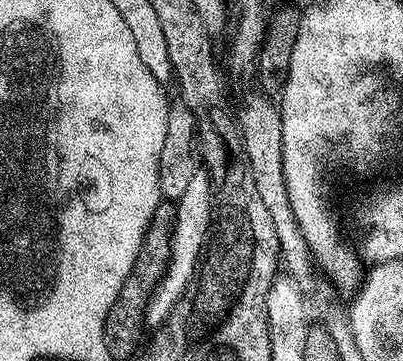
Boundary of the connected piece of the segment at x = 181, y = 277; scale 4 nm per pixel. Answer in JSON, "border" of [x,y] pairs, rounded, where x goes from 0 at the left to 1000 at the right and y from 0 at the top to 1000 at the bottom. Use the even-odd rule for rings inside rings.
{"border":[[[489,476],[476,485],[462,532],[447,551],[432,560],[437,601],[427,620],[427,673],[422,676],[422,709],[417,740],[407,748],[407,767],[377,806],[367,828],[367,850],[357,867],[357,889],[370,906],[385,909],[412,886],[442,837],[452,809],[486,767],[506,684],[516,668],[516,634],[521,632],[521,587],[526,584],[526,501],[514,479]]]}

